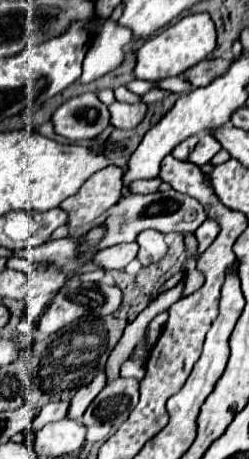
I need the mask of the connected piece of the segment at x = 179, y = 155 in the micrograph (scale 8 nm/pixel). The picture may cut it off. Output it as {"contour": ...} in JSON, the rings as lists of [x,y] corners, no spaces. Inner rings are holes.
{"contour":[[[192,135],[192,137],[188,137],[188,139],[184,139],[178,147],[174,147],[174,151],[172,151],[172,157],[176,157],[176,159],[186,159],[186,155],[194,149],[194,145],[198,143],[198,137],[196,135]]]}

